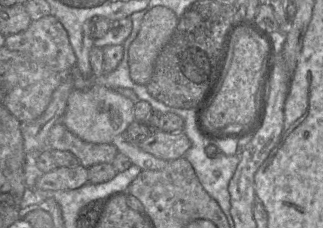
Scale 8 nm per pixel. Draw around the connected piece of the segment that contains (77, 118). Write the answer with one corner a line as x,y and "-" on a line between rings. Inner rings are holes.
93,85
87,90
73,89
67,101
67,107
61,123
81,140
95,144
110,144
112,140
123,134
128,126
135,121
134,103
117,91
102,85

